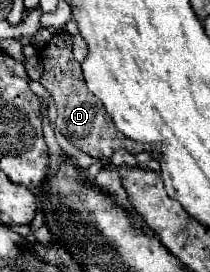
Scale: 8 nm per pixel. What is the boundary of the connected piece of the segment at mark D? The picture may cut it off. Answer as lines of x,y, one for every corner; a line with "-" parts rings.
61,32
55,34
45,48
41,50
41,64
43,64
43,76
41,76
41,84
49,90
49,94
55,100
57,106
57,120
55,120
55,128
67,136
67,140
77,146
81,152
89,154
91,158
97,160
109,160
111,154
115,150
127,150
129,154
139,154
137,152
137,142
125,138
113,124
111,116
105,112
103,104
87,90
83,74
81,74
81,64
73,58
71,52
71,34

